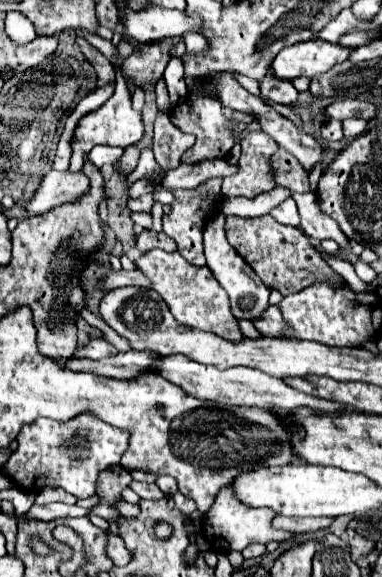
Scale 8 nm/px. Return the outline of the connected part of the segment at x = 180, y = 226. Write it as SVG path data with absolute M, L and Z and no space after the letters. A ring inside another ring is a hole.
M211 177L191 191L185 191L185 189L173 191L175 201L171 203L171 213L167 213L163 217L163 231L177 243L179 253L191 265L197 265L197 267L205 265L205 259L203 259L203 229L205 229L205 223L211 219L211 215L219 209L217 205L223 199L221 183L223 183L223 177Z

